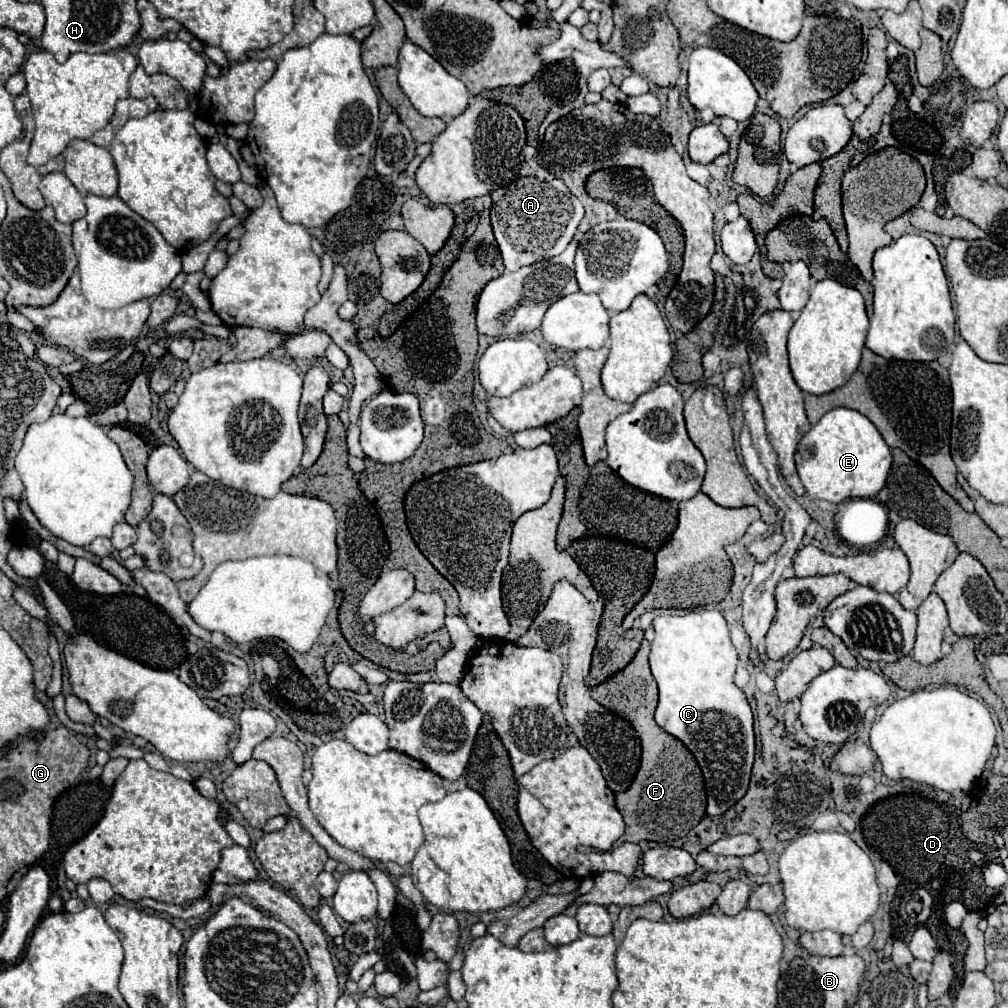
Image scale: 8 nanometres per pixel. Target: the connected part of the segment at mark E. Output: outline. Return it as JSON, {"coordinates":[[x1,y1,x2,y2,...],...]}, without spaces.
{"coordinates":[[837,407,825,413,801,439,795,464,809,497,841,503,849,497,873,497,883,489,891,469,891,451,865,415,847,407]]}

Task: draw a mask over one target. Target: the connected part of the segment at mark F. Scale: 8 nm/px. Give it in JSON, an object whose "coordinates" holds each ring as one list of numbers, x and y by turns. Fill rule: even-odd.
{"coordinates":[[643,641,633,661,607,681,591,687,591,697,607,707,609,711,625,717,641,739,641,765,629,791,617,793,617,809,625,819,627,833,620,837,615,846,625,841,673,841,685,837,705,817,707,797,703,791,701,769,691,751,673,735,665,733,653,719,657,707,657,683,651,675,648,656,651,645],[691,789,691,791,689,791]]}

